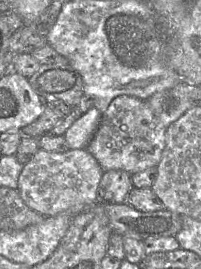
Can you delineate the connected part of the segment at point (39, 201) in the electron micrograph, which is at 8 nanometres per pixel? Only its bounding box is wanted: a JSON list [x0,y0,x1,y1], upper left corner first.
[17,149,104,217]

